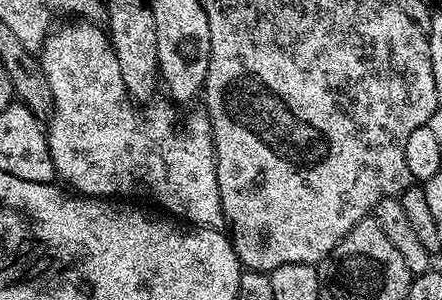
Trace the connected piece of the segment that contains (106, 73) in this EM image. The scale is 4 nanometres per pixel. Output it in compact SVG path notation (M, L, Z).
M75 18L70 22L72 24L63 24L60 28L59 25L52 27L37 56L51 91L51 125L48 123L45 131L56 177L81 196L127 198L131 188L136 188L139 192L148 192L164 208L160 208L164 213L180 221L204 228L222 225L223 207L215 173L215 139L207 115L202 111L193 113L184 122L182 132L175 125L176 109L170 103L151 102L142 112L139 109L142 107L136 106L123 88L121 66L110 36L90 19Z

